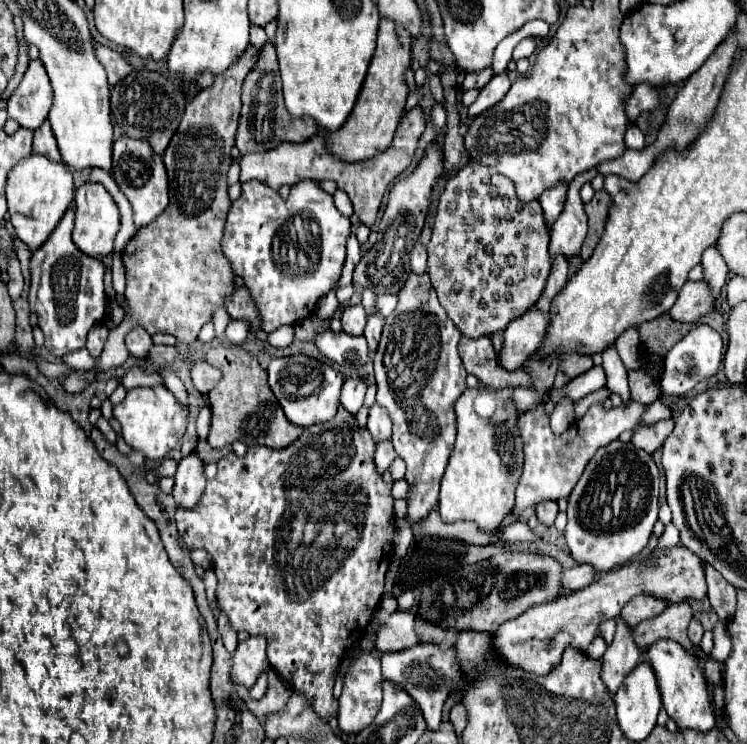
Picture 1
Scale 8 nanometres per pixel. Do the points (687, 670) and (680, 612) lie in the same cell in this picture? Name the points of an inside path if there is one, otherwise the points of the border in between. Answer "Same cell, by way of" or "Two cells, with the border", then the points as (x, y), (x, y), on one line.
Two cells, with the border (643, 651), (654, 642), (669, 638), (681, 644), (684, 650), (692, 653)

